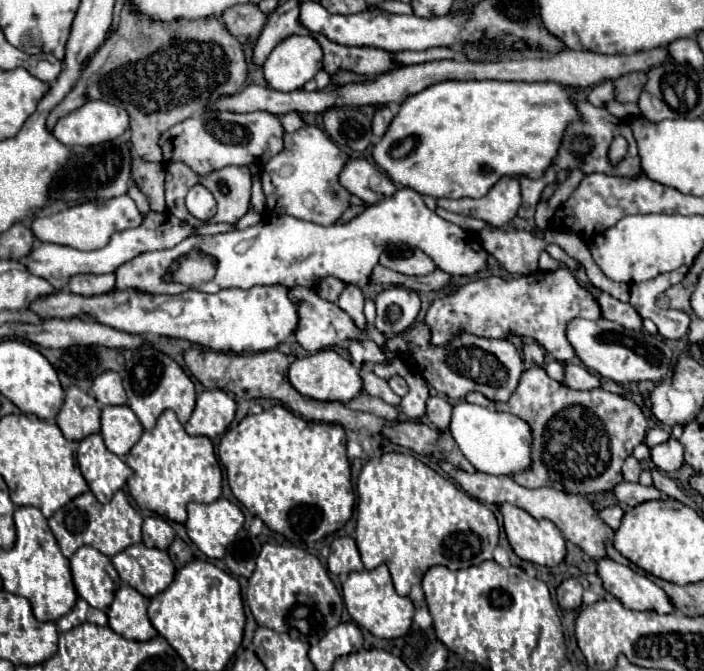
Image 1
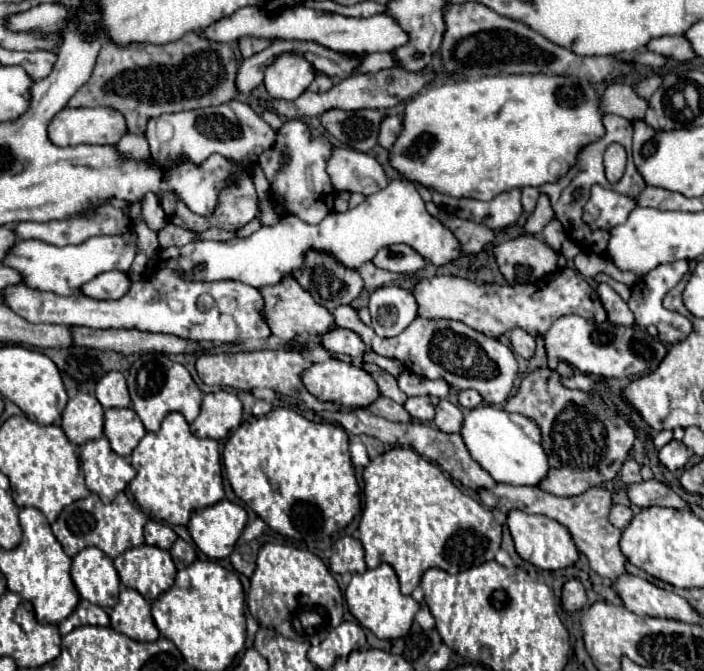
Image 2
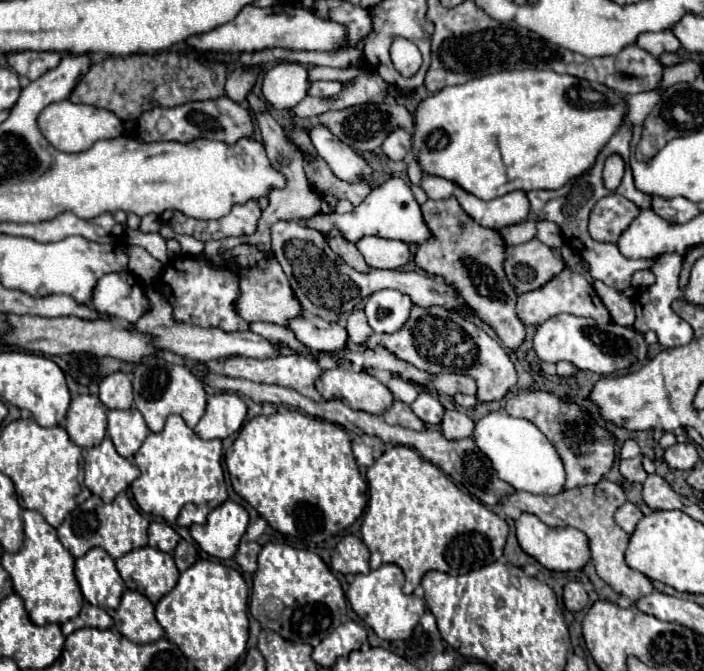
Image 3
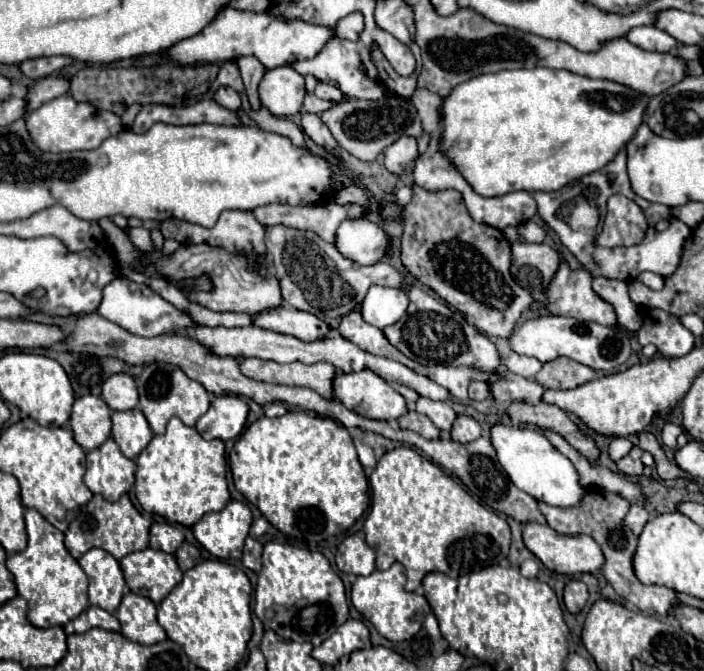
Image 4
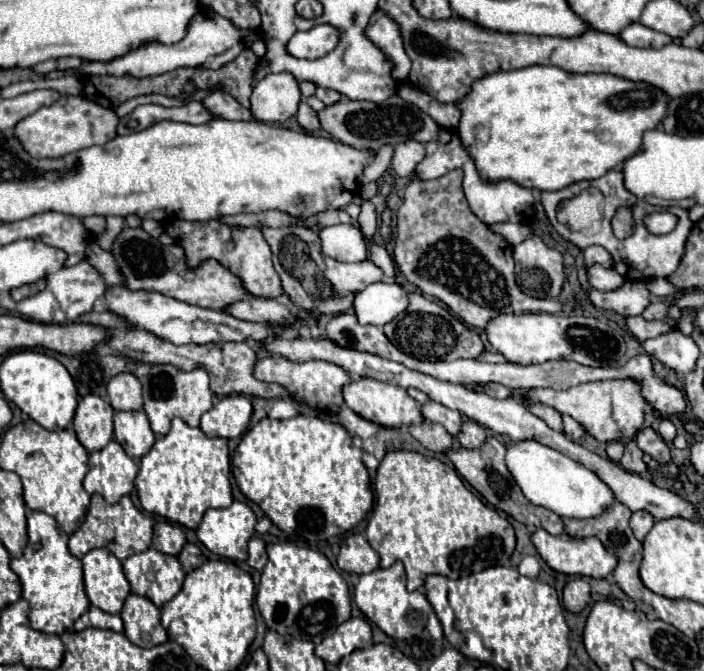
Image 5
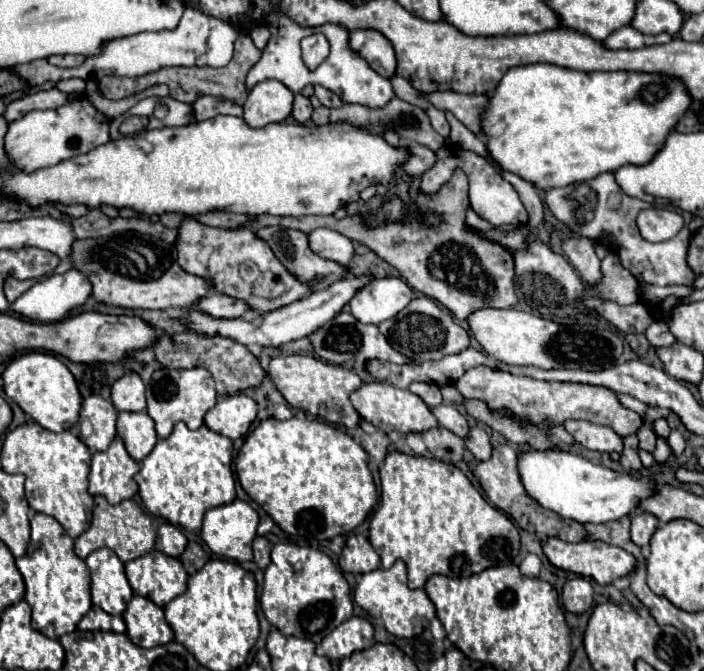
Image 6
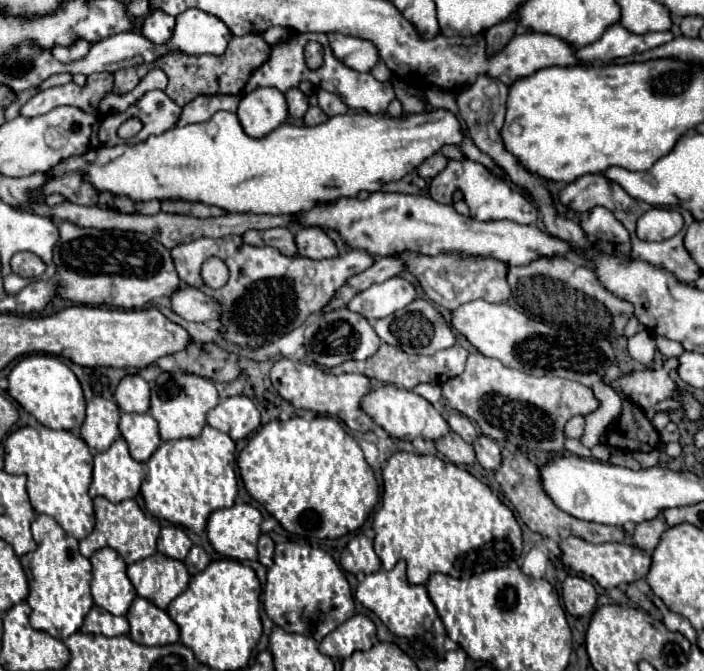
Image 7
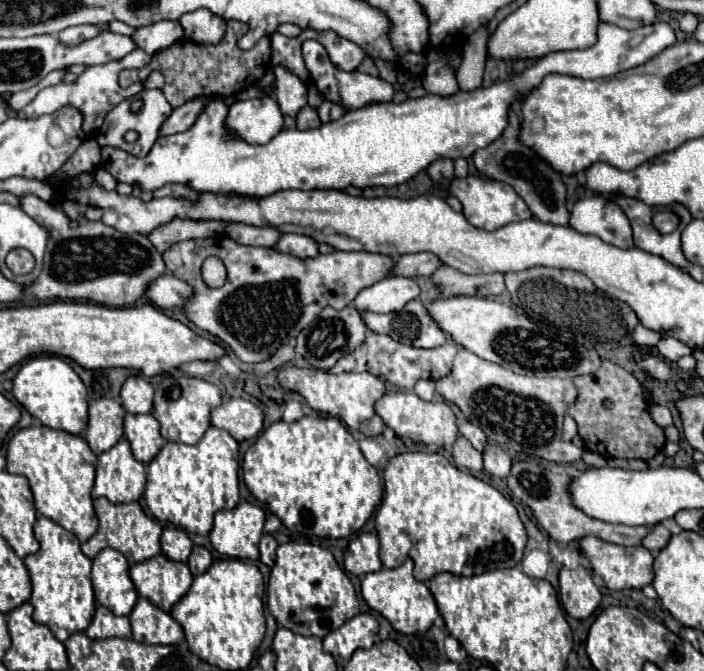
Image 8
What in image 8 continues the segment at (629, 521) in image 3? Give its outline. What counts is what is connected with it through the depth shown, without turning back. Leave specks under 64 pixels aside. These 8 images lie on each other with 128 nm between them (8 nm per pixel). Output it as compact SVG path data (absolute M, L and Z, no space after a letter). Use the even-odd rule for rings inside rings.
M656 524L656 526L648 532L648 536L644 538L642 546L644 546L646 550L650 550L652 554L658 554L658 552L668 544L668 540L670 540L670 530L664 528L664 524Z

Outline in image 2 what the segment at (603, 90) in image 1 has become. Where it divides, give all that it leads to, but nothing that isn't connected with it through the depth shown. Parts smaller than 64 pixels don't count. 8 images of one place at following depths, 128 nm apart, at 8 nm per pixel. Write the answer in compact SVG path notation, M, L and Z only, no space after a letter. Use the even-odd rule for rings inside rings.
M622 82L608 84L600 96L600 110L618 114L628 120L642 120L646 108L648 108L648 102L638 98L634 90Z

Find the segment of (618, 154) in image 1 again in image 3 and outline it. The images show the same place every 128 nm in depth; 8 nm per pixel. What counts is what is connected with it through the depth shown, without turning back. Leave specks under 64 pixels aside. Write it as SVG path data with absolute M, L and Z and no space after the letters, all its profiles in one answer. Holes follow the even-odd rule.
M610 154L604 164L604 184L608 190L616 190L624 176L624 160L618 154Z

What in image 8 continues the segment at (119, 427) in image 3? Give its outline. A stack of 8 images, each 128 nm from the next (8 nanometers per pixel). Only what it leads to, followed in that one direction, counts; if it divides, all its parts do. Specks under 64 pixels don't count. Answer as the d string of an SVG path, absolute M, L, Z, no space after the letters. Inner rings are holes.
M126 414L124 436L132 444L134 458L144 464L148 464L164 444L160 424L152 414Z

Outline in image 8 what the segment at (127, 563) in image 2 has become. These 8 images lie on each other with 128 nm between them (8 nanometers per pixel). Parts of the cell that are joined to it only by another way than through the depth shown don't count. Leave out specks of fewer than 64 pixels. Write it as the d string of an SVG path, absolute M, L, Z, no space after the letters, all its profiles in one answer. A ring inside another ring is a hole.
M164 554L138 562L130 568L130 578L142 598L154 602L160 610L170 608L188 592L192 574L184 562L174 562Z

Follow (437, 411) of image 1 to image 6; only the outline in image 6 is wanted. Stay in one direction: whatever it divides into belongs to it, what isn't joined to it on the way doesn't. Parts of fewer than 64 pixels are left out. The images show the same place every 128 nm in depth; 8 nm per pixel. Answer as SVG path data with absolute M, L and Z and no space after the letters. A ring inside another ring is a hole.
M470 428L468 436L464 438L466 448L476 456L476 460L488 460L492 454L492 446L490 446L490 436L484 428Z

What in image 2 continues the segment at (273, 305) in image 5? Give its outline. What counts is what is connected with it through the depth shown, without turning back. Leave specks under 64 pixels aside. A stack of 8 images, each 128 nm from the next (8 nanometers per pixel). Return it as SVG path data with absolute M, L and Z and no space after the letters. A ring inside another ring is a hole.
M336 328L336 330L328 332L328 334L318 336L318 342L328 352L336 352L336 354L352 356L352 358L362 358L364 352L368 350L368 346L364 344L364 340L356 332L344 330L344 328Z

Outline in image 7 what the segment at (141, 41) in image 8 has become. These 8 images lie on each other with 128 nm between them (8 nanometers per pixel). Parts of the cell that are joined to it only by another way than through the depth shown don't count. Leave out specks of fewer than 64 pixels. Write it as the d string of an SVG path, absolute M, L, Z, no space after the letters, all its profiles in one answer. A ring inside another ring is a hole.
M154 8L146 16L144 26L142 26L140 32L148 40L152 40L156 44L164 44L172 36L172 30L174 30L174 18L170 14L164 14L164 10L156 10Z

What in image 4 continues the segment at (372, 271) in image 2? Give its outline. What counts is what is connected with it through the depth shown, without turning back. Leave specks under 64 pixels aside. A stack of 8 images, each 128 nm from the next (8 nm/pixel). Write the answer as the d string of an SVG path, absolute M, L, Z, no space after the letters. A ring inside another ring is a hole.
M324 202L316 206L288 206L288 204L268 204L254 210L254 216L260 224L284 224L298 230L310 230L322 240L336 244L336 226L348 218L344 206Z

